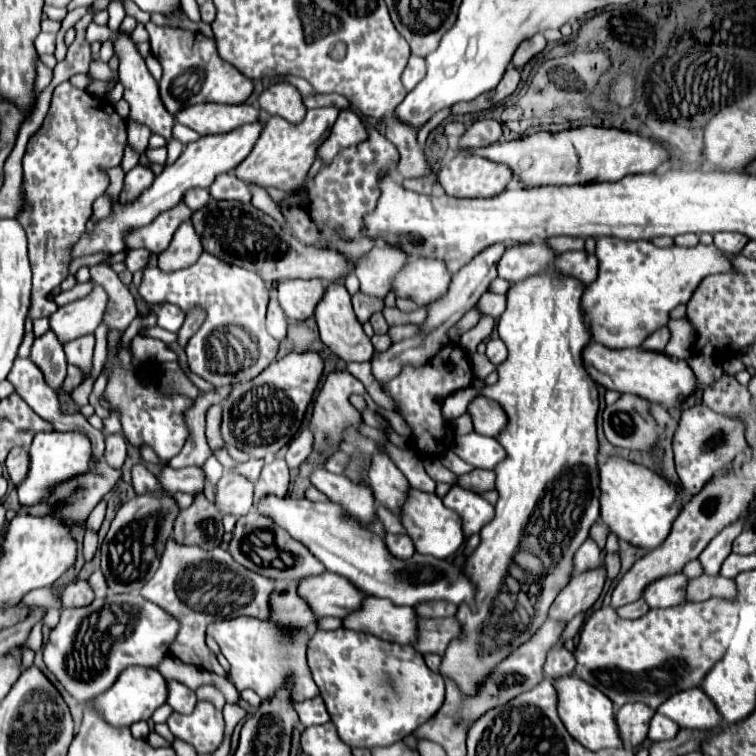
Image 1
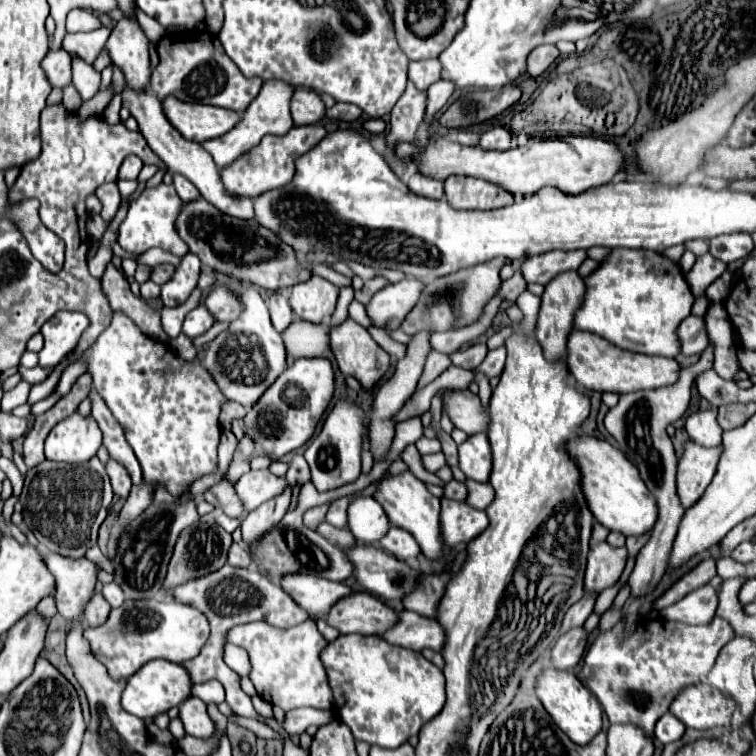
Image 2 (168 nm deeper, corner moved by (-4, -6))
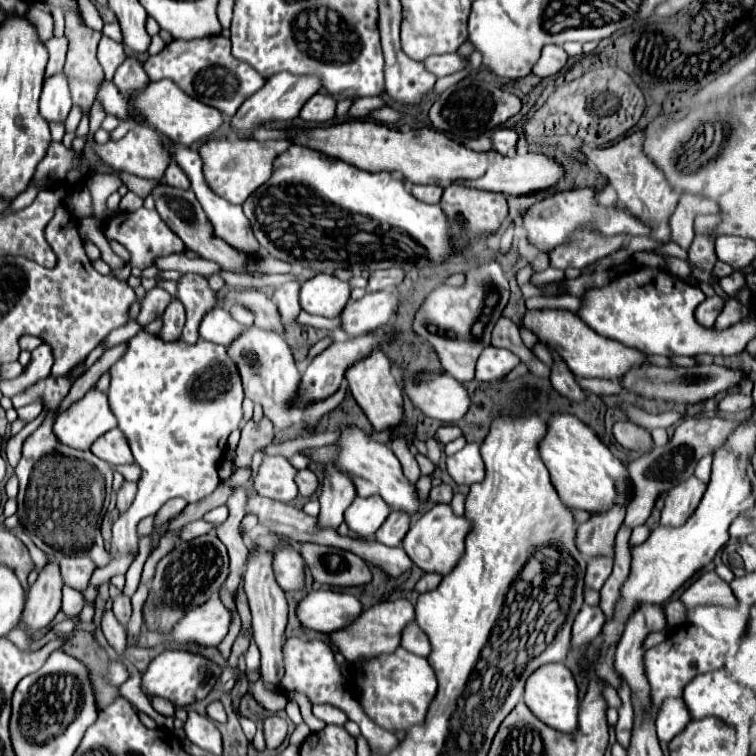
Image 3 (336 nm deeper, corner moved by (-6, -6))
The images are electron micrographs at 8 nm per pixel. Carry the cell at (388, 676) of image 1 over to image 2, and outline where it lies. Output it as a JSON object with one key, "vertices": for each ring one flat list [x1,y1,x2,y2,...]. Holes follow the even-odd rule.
{"vertices":[[340,635,322,651,322,663,326,667,330,687,334,691,338,717,350,727,354,739,366,741,370,745,380,745,394,749,408,741,408,737,418,735,424,723,436,717,446,701,444,695,444,675,434,663,424,659,420,653,386,643,380,637,362,635]]}

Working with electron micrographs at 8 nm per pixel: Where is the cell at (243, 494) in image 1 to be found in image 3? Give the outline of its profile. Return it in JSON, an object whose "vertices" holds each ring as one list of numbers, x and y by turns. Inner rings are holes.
{"vertices":[[264,457,258,473,254,475,252,487,262,497,290,503,298,495,294,475,296,469,284,457]]}

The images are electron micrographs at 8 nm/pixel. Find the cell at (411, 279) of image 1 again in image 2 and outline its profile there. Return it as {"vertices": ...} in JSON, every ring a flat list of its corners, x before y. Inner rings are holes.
{"vertices":[[412,277,386,285,366,305,366,315,370,317,370,323,374,327,388,329,388,331,398,329,402,319,420,299,422,287,424,285]]}

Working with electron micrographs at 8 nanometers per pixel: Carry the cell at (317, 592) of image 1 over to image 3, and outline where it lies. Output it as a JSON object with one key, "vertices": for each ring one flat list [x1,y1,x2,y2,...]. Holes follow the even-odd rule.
{"vertices":[[278,547,276,551,276,581,284,591,302,591,304,589,304,563,300,553,290,547]]}

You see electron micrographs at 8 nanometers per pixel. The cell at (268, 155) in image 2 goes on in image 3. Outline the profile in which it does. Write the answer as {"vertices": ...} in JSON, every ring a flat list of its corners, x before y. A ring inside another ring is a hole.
{"vertices":[[212,139,200,147,204,159,204,177,216,195,234,205,242,205,260,185,264,185,274,171,274,159,290,147,288,141,238,141,238,139]]}

